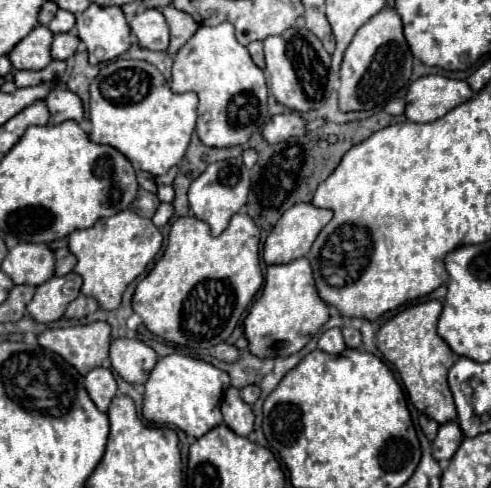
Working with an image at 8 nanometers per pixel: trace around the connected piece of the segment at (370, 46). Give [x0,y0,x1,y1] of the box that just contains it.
[338,9,412,111]

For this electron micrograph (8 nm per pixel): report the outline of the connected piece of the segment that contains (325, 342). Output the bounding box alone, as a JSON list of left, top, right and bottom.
[318,327,346,355]

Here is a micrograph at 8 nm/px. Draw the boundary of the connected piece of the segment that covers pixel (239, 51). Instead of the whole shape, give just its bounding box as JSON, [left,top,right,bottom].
[170,23,268,147]

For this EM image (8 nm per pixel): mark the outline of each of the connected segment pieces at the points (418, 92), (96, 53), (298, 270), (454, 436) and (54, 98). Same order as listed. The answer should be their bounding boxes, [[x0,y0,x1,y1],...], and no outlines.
[[406,75,474,123],[76,3,130,65],[244,259,330,359],[434,423,462,461],[46,85,84,123]]

